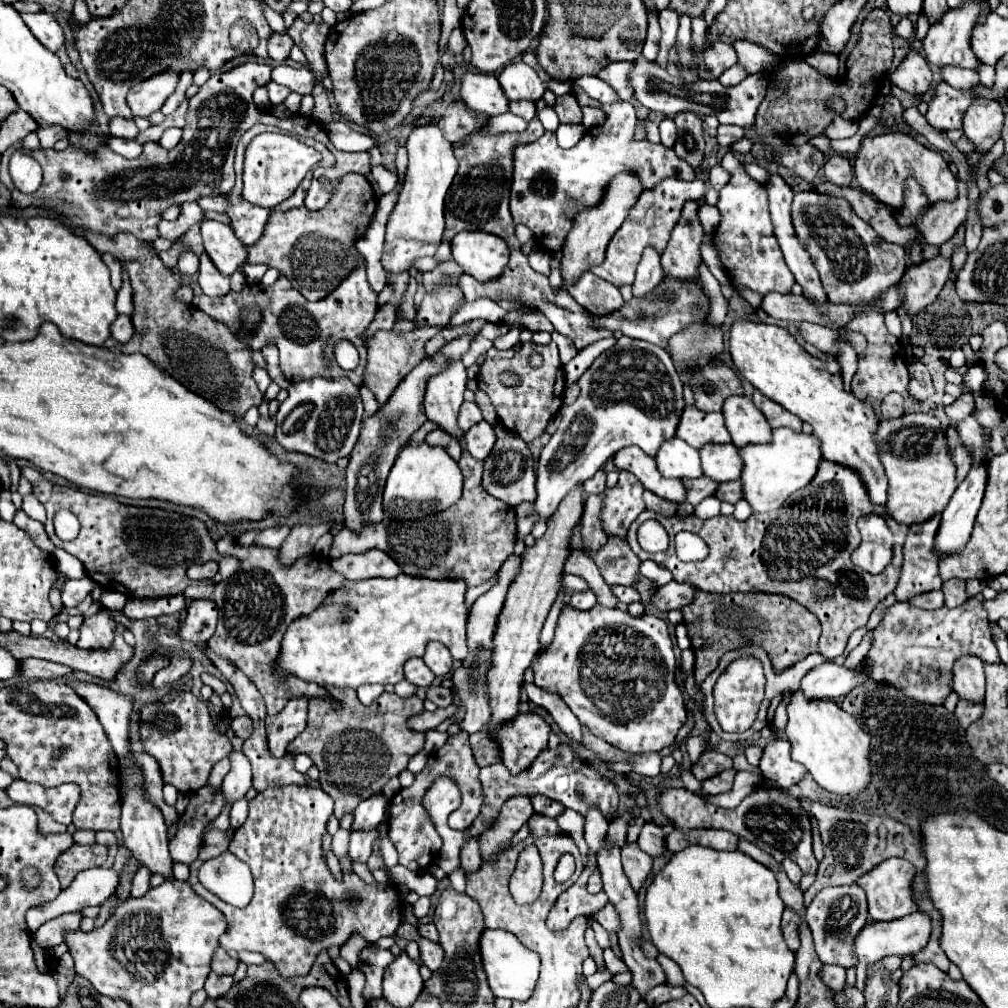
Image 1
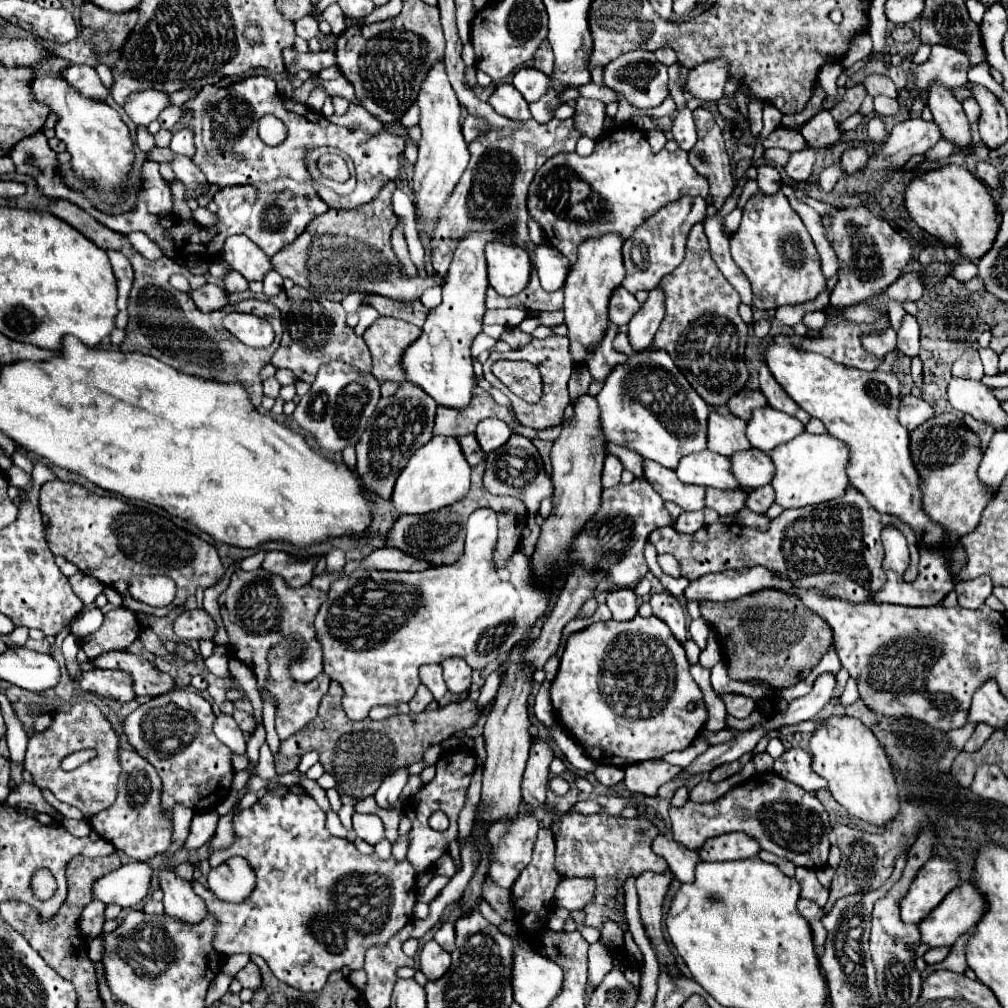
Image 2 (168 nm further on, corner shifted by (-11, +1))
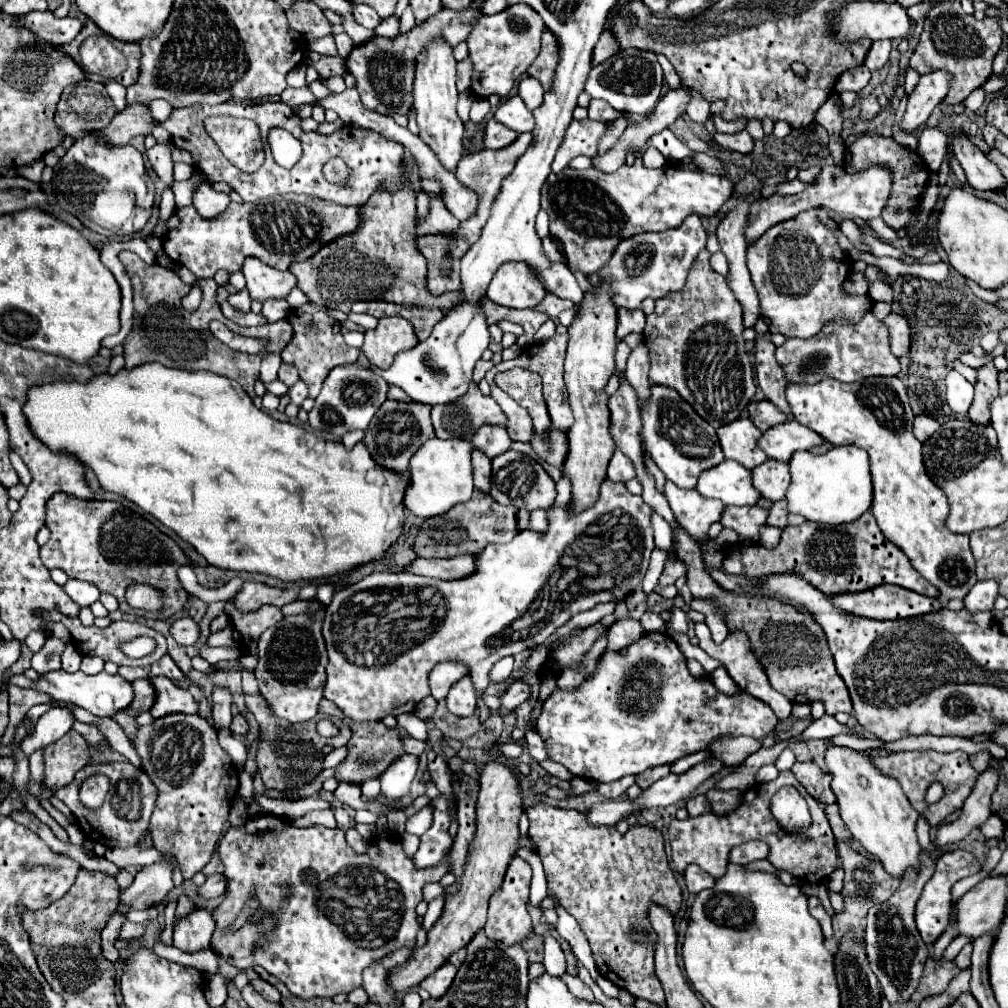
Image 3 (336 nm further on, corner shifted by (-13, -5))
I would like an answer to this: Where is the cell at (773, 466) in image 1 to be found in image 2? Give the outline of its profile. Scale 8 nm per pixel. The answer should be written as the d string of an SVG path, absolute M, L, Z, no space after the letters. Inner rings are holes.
M804 432L794 440L776 446L770 456L776 464L776 478L772 480L772 486L776 490L776 504L784 508L804 508L830 502L844 496L846 488L852 486L846 474L850 460L848 446L830 434L816 436Z

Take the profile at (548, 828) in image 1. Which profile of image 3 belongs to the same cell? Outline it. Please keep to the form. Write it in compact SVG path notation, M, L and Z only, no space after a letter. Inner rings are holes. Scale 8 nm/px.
M542 802L528 806L526 814L530 820L528 834L538 846L538 854L542 858L544 872L548 878L548 890L556 894L560 906L566 908L566 912L570 912L578 920L584 936L590 942L600 974L612 980L616 986L628 990L636 998L650 1000L656 1006L666 1006L662 984L654 974L652 956L656 936L648 922L648 906L652 902L658 902L670 908L672 914L676 914L682 904L682 894L668 866L664 852L664 838L660 830L642 824L630 826L626 834L620 834L616 828L594 828L582 812L546 806Z

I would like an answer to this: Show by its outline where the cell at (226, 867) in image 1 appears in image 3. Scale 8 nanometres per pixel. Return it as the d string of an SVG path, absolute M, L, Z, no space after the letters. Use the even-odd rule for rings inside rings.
M212 874L200 886L200 896L204 896L204 898L216 898L216 896L222 896L226 892L226 888L228 888L228 880L224 878L224 874Z

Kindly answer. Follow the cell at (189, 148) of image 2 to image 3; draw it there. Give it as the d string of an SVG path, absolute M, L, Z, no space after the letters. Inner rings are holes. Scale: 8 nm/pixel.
M176 162L174 164L174 178L176 180L188 180L194 174L194 166L192 164L184 164L184 162Z

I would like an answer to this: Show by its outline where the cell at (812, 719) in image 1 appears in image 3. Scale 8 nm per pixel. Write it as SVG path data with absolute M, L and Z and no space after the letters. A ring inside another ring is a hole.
M828 746L824 752L824 762L828 774L832 776L832 792L840 806L840 816L846 822L848 830L860 844L882 862L888 874L902 878L902 874L918 864L920 846L916 842L916 820L918 812L906 800L900 784L878 772L868 752L860 752L848 746Z

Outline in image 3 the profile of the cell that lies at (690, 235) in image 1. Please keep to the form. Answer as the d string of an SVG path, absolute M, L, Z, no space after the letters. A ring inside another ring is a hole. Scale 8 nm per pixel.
M696 258L688 272L686 288L658 300L656 310L646 318L644 336L650 346L650 380L678 390L714 428L734 422L756 392L742 330L742 306L730 292L726 278L710 268L708 258Z

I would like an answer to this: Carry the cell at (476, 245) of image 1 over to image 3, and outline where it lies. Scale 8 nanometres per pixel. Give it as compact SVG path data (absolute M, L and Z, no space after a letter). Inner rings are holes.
M506 262L496 270L486 296L500 306L534 308L546 290L526 262Z

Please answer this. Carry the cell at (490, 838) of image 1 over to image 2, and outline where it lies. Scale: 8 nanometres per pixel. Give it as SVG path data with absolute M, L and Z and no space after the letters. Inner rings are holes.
M532 814L518 816L510 822L494 822L488 832L492 844L492 870L490 878L500 888L510 890L520 872L530 864L532 848L536 842L538 824Z

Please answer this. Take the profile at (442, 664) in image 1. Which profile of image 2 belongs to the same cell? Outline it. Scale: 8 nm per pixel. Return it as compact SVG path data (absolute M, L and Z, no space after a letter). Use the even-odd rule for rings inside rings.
M448 658L442 664L444 668L444 680L446 686L452 694L462 696L470 692L470 684L472 684L472 668L468 664L464 664L464 660L460 658Z

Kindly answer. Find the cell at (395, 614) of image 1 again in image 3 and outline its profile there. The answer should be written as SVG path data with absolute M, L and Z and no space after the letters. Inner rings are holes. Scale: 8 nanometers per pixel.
M604 480L602 488L600 488L600 498L598 502L580 512L578 516L570 516L568 508L550 508L548 510L548 532L540 534L540 532L532 532L532 530L522 530L518 532L518 536L510 542L510 544L488 544L480 554L474 556L476 562L476 570L470 576L464 576L462 580L450 580L450 582L440 582L434 578L426 578L426 576L416 576L416 574L406 574L406 572L378 572L378 574L370 574L366 578L362 578L356 584L348 584L344 588L340 588L330 606L326 608L326 618L322 624L322 636L326 640L326 648L328 653L328 664L326 666L326 688L324 688L324 698L332 700L346 718L354 720L354 722L378 722L388 714L400 716L404 712L414 712L416 704L428 696L428 674L430 670L444 662L444 660L456 660L468 666L474 684L476 684L476 696L480 696L484 692L484 688L490 682L490 670L492 666L502 660L504 656L510 654L518 654L526 648L532 648L536 644L546 642L560 626L564 626L574 614L582 612L582 610L590 610L594 604L598 602L612 602L612 600L624 600L628 594L632 594L640 582L646 576L648 570L648 562L650 562L650 554L654 550L654 530L652 530L652 514L654 510L642 500L642 496L634 496L626 490L624 484L618 482L610 482Z

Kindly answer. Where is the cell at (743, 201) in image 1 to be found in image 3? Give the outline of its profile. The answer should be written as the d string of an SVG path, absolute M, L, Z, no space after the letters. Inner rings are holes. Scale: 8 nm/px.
M806 210L794 220L774 224L774 228L766 230L766 236L748 244L748 270L760 296L760 312L764 318L770 318L772 334L812 338L828 320L838 316L860 320L872 306L868 296L846 296L840 290L848 276L848 256L840 250L836 236L818 222L814 210Z

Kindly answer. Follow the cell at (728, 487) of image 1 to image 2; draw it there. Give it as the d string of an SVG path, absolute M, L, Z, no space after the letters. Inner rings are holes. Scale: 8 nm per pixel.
M768 484L768 486L762 486L762 488L756 488L748 494L748 508L756 514L766 514L766 510L774 504L774 488Z

